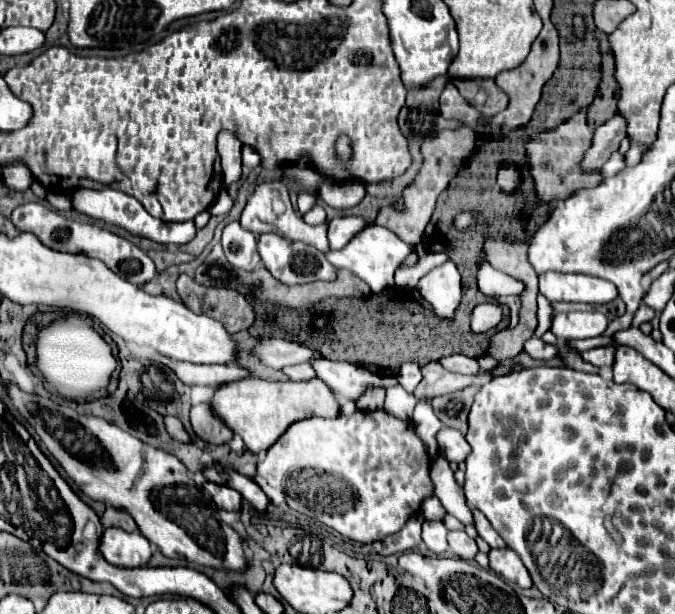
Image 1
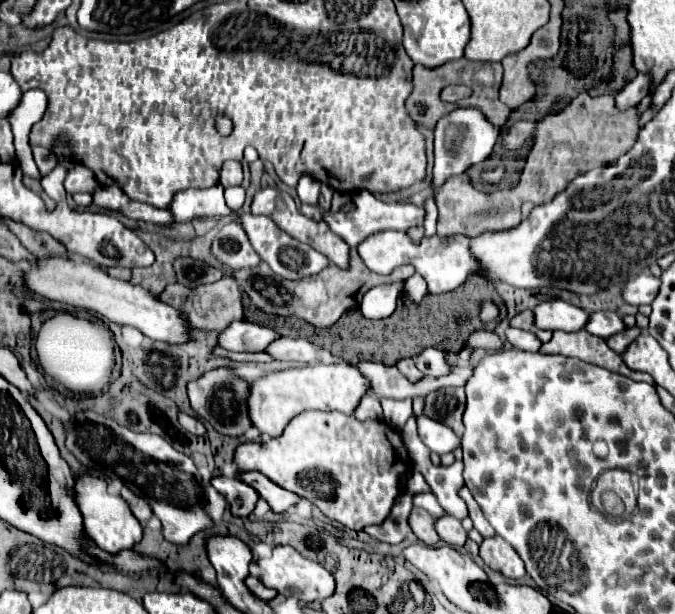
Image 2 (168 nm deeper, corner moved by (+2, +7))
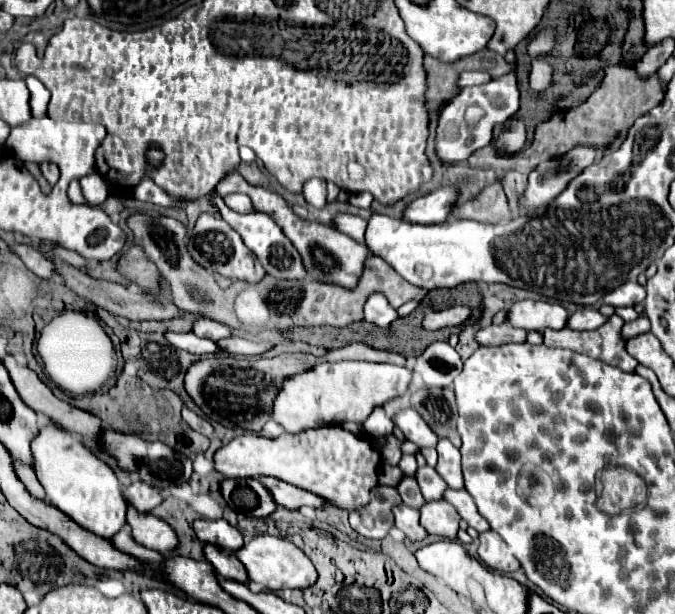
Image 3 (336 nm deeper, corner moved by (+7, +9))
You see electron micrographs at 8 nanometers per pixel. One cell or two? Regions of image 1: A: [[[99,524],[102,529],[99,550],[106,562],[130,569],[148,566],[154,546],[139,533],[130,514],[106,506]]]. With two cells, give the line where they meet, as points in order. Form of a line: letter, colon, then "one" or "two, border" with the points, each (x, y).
A: two, border (102, 530), (107, 527), (120, 527), (126, 531), (138, 532)

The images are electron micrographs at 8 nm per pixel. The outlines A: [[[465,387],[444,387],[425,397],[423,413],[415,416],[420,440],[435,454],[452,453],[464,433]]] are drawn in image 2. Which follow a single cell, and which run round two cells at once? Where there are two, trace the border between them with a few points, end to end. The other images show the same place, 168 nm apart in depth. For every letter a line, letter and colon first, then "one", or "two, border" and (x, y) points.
A: two, border (423, 414), (447, 425), (459, 439)

